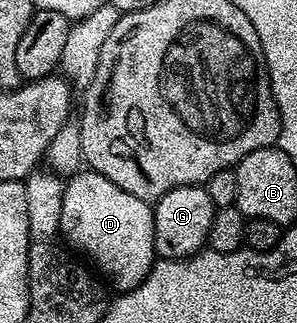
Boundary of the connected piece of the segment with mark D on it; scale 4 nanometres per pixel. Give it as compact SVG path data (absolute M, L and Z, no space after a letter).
M82 168L65 179L58 225L61 237L66 237L75 251L83 250L110 277L115 291L136 289L155 264L151 203L124 192L124 188L116 188L112 180L94 170Z

